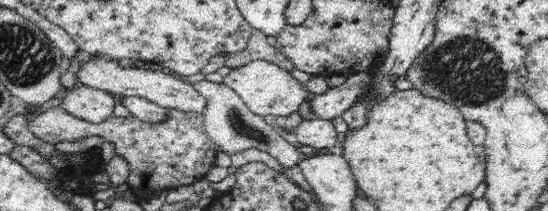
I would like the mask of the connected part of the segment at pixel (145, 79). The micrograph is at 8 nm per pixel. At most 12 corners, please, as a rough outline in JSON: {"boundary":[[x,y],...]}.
{"boundary":[[92,57],[79,69],[84,86],[140,96],[177,111],[204,113],[190,82],[162,71],[120,68]]}

